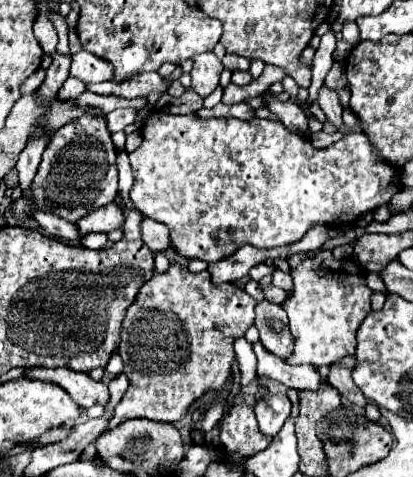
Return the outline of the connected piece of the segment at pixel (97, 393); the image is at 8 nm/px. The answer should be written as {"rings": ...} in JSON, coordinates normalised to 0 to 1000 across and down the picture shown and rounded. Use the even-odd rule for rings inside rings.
{"rings":[[[75,769],[75,774],[61,774],[56,790],[94,795],[94,799],[114,799],[114,803],[153,811],[153,820],[162,820],[167,832],[206,857],[215,857],[225,845],[259,849],[259,836],[264,836],[259,807],[249,799],[225,799],[215,786],[172,778],[162,769],[138,769],[138,774]]]}

